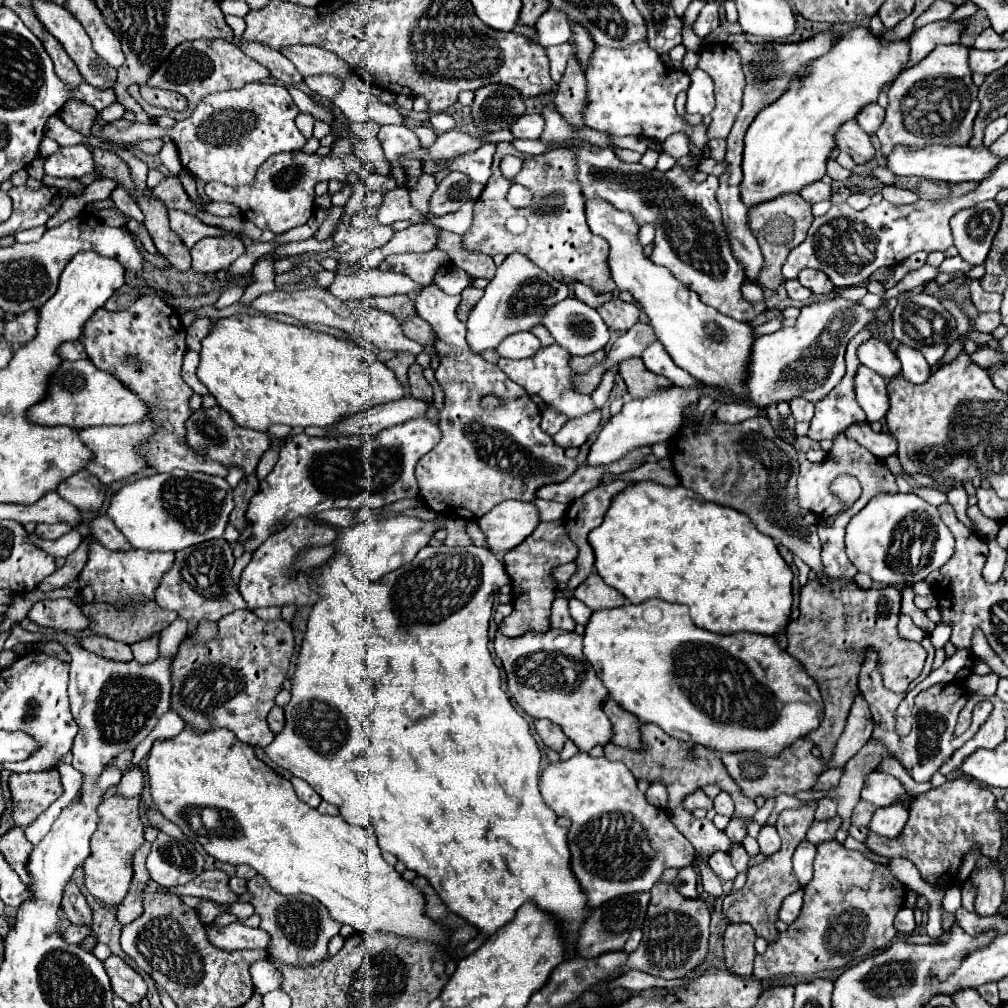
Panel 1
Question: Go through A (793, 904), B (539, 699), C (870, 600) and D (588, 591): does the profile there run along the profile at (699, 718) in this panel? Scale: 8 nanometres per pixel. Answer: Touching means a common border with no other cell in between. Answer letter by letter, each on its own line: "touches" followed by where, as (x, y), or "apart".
A: apart
B: touches (593, 668)
C: touches (817, 686)
D: touches (610, 609)

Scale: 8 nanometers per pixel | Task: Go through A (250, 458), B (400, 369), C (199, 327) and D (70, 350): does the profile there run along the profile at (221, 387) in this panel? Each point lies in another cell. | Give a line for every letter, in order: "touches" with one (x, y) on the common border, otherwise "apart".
A: touches (237, 422)
B: touches (396, 377)
C: touches (206, 336)
D: apart

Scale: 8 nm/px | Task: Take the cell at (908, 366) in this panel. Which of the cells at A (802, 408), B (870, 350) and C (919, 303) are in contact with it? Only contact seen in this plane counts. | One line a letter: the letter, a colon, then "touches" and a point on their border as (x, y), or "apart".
A: apart
B: touches (899, 362)
C: touches (919, 352)

